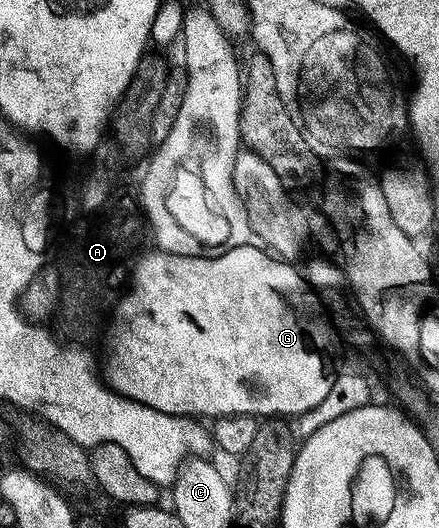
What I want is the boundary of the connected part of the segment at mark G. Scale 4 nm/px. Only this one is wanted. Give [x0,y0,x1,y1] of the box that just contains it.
[107,245,335,420]

